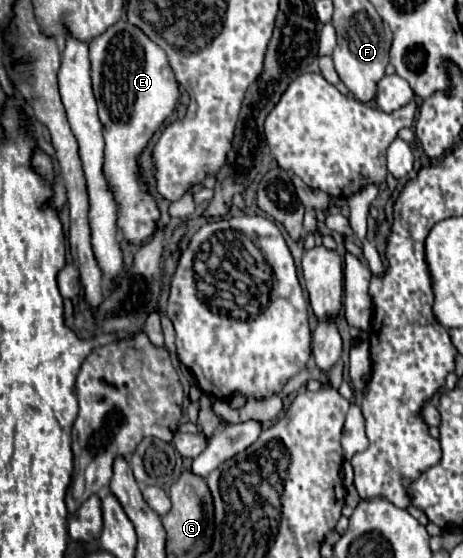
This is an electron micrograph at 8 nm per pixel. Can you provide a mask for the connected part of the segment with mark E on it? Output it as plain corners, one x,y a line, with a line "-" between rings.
120,20
102,36
90,42
92,86
98,100
98,114
106,140
106,178
116,194
120,212
118,228
132,244
142,244
156,230
160,210
146,186
138,182
136,156
148,144
156,128
174,112
178,104
178,82
168,64
166,52
154,44
138,26

